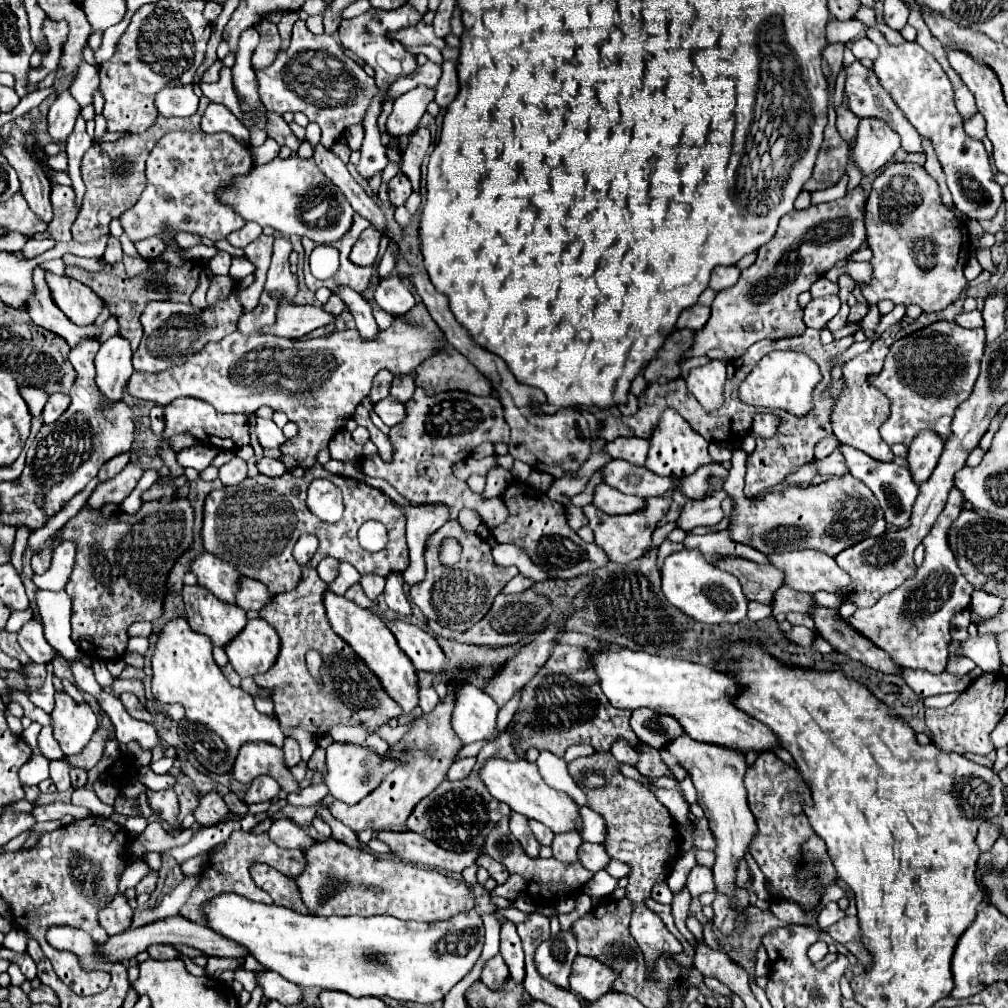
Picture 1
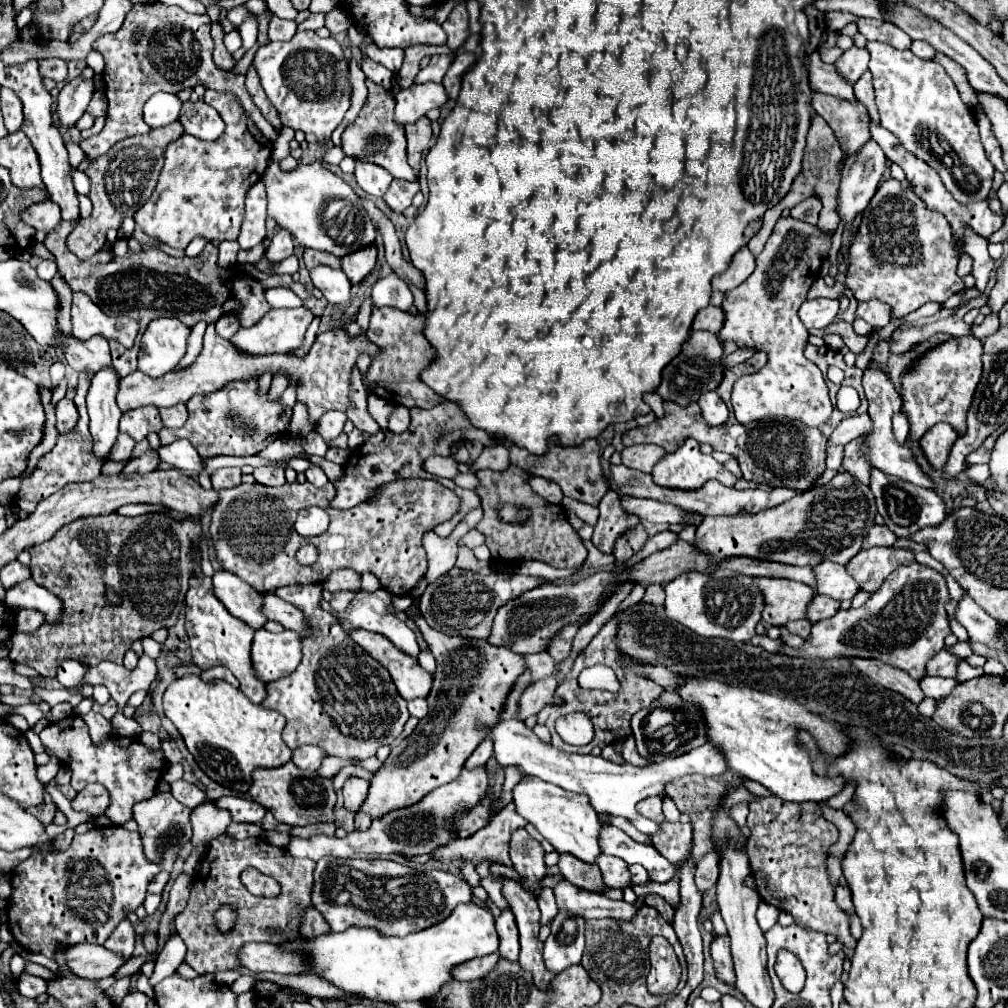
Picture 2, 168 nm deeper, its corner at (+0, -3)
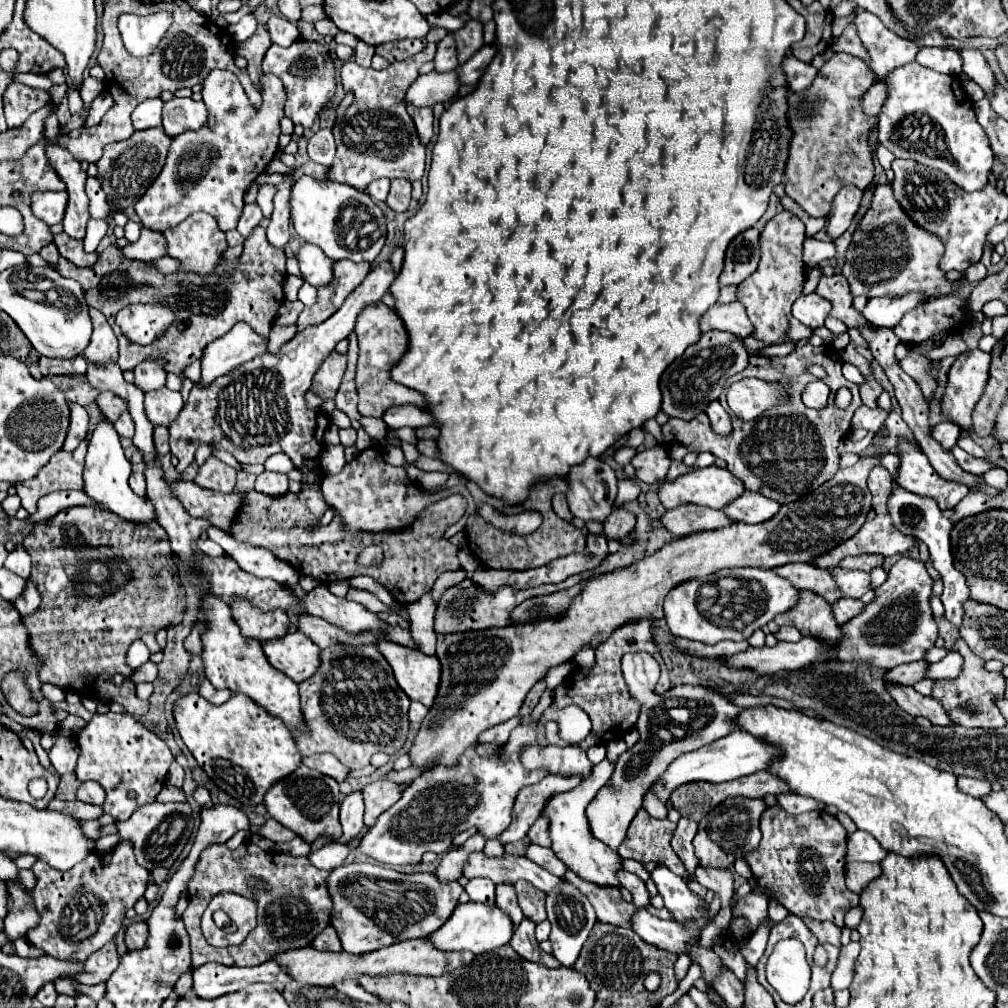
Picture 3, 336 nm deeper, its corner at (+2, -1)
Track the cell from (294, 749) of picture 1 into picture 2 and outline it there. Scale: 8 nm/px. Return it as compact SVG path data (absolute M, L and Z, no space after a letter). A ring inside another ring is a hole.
M302 745L292 751L292 763L302 771L316 771L320 767L320 761L326 753L320 747L314 745Z

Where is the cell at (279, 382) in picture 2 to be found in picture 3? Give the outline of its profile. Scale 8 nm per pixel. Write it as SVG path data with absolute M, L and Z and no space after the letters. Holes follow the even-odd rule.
M336 261L334 263L334 279L328 285L318 287L318 299L312 307L306 307L298 317L298 331L306 325L316 325L334 315L344 299L362 283L368 275L368 263L350 263L350 261Z

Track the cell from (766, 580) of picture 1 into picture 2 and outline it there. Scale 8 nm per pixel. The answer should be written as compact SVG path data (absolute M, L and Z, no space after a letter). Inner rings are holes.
M752 577L752 581L762 591L762 619L768 625L786 625L792 619L804 619L806 603L814 595L810 585L776 577Z

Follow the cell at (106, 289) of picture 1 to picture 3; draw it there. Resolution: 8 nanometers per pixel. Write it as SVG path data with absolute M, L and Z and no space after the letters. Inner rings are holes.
M258 225L252 231L252 235L246 239L246 249L242 253L240 265L234 271L234 275L220 277L216 281L216 307L220 307L220 309L214 309L214 275L208 275L202 279L198 279L198 275L190 275L190 273L162 275L150 263L126 259L122 255L122 249L118 249L116 245L110 245L104 253L98 255L96 267L78 269L74 263L60 257L54 269L60 271L60 275L64 275L64 277L70 277L70 279L82 283L82 287L86 291L86 301L90 301L94 309L102 311L114 329L116 329L116 325L114 325L116 313L130 303L166 303L166 305L172 305L178 309L176 323L162 337L156 339L156 343L152 343L150 347L134 345L126 337L122 337L122 333L116 331L116 335L120 339L118 365L122 371L126 371L126 369L134 369L142 359L156 359L156 357L164 355L164 369L168 373L170 371L178 373L183 380L180 393L182 393L185 405L193 382L184 377L182 369L188 367L190 363L194 363L196 359L200 359L202 349L210 341L226 335L240 321L248 323L260 337L264 337L268 341L272 321L282 305L282 275L286 279L284 263L286 263L284 249L270 245L266 239L266 229Z

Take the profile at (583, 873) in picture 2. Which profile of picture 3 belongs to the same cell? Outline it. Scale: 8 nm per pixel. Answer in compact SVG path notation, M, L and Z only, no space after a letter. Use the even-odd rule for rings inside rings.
M572 871L566 873L566 879L570 879L570 883L574 883L590 899L600 923L610 923L614 927L632 927L630 917L636 911L634 903L626 903L618 889L594 887L592 883L586 883L584 879L578 879L578 875L574 875Z

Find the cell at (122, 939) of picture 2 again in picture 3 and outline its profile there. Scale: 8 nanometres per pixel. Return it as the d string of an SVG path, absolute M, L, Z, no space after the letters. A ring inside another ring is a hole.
M110 941L108 947L102 947L102 951L90 955L82 971L68 977L84 985L98 985L98 983L106 983L110 975L116 971L116 967L118 967L118 953L114 941Z

